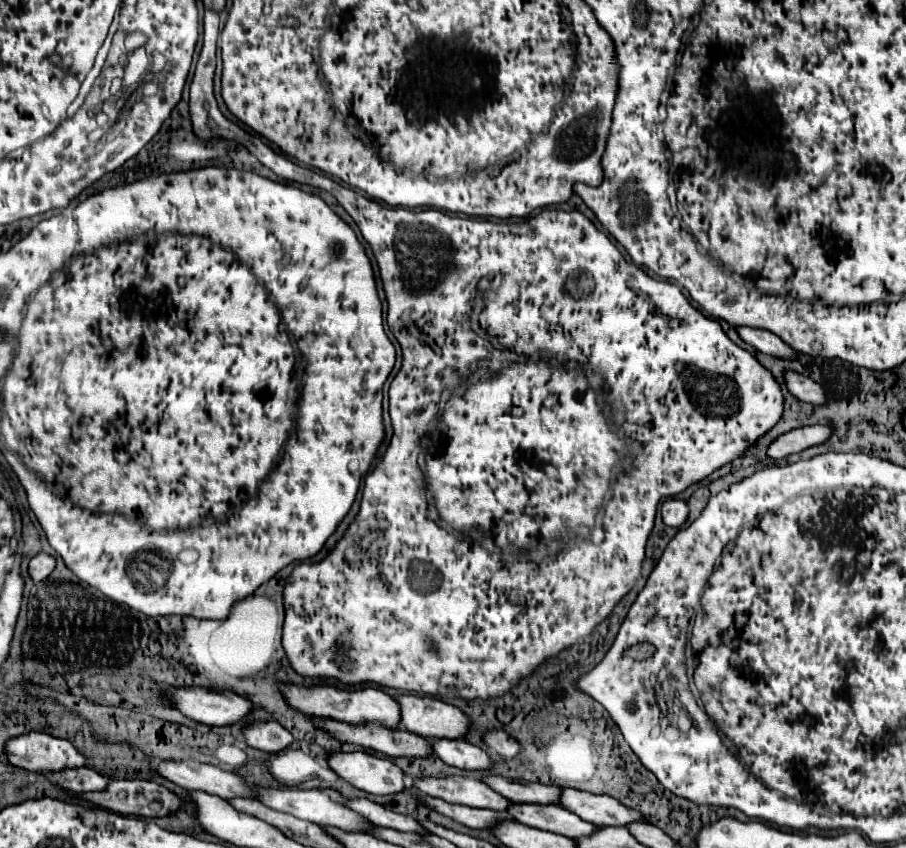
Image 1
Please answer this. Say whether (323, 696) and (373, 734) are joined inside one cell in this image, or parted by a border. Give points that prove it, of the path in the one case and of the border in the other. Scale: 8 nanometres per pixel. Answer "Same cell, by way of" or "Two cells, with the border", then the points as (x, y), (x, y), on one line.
Two cells, with the border (315, 718), (333, 719), (341, 721), (341, 724), (353, 725), (354, 727), (365, 724), (380, 724), (393, 731), (401, 728)

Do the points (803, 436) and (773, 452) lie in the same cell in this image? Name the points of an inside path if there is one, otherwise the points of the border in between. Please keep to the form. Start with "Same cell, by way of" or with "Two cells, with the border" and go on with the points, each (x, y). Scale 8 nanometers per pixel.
Same cell, by way of (788, 446)

